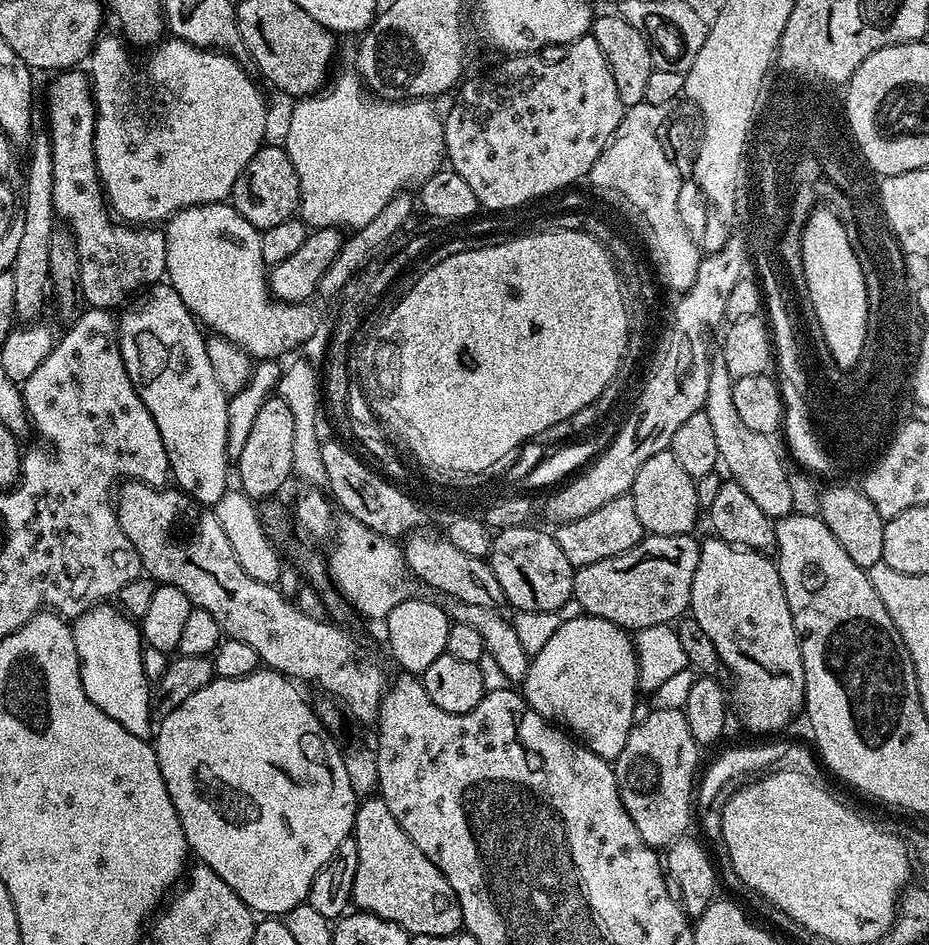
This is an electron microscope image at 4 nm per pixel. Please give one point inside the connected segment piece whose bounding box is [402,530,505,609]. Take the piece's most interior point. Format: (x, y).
(460, 576)

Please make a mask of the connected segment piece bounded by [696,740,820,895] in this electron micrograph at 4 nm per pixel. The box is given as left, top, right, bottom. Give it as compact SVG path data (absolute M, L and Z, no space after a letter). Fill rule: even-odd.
M780 740L778 742L766 742L764 744L732 746L726 749L709 766L705 774L703 771L696 790L696 814L698 822L700 818L703 832L713 844L711 844L711 847L714 851L718 865L718 874L723 885L725 883L736 894L747 895L749 893L748 887L742 878L739 877L733 862L730 861L728 851L725 848L724 839L722 838L721 810L723 808L722 803L725 795L724 790L732 783L732 785L735 785L744 779L766 774L770 771L801 773L803 776L813 777L817 775L817 770L820 770L820 764L813 749L809 745L807 747L798 742Z

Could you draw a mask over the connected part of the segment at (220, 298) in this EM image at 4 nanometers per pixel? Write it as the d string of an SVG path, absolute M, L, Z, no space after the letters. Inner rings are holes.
M231 203L196 204L193 208L184 208L167 221L166 231L164 232L164 237L166 238L166 266L168 267L166 280L174 290L178 290L182 302L186 302L186 306L190 309L192 315L196 317L197 321L204 326L209 324L212 327L211 331L215 335L225 336L226 339L237 344L253 358L280 358L283 352L292 352L295 348L302 347L315 334L316 312L311 308L313 306L311 303L286 304L283 300L278 300L272 295L268 286L268 272L262 258L261 235L261 229L255 228L250 222L246 222L246 218L242 218L242 214L238 214L238 210L233 208Z

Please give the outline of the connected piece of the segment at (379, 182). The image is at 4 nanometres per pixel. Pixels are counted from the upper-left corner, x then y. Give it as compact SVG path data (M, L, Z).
M352 70L342 73L335 80L336 77L323 90L297 99L293 103L296 105L292 108L292 117L288 120L288 133L284 136L282 147L288 153L290 162L294 162L294 170L298 174L298 182L300 183L300 206L298 212L304 223L313 229L339 228L341 230L355 230L366 226L366 222L370 222L370 218L375 218L378 214L382 214L382 210L386 204L396 196L399 196L401 192L415 189L417 186L423 184L424 181L429 180L441 167L442 161L446 156L444 151L444 121L441 113L436 113L436 108L432 105L435 103L431 99L404 98L399 100L396 98L377 98L369 91L359 75Z

